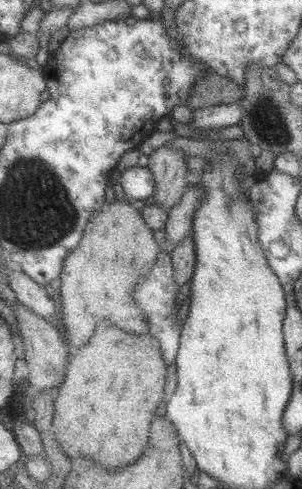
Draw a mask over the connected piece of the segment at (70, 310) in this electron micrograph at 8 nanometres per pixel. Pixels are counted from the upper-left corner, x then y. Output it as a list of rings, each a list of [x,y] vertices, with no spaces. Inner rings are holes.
[[[127,198],[119,201],[115,199],[111,205],[103,205],[90,218],[90,222],[86,226],[82,246],[67,259],[61,278],[64,311],[62,322],[66,326],[72,352],[75,351],[75,346],[81,348],[83,344],[87,344],[89,338],[93,336],[93,330],[97,328],[97,324],[105,322],[105,320],[115,322],[115,326],[123,326],[122,329],[127,330],[129,334],[139,334],[139,336],[147,334],[147,330],[149,330],[147,317],[143,310],[138,307],[133,292],[138,288],[140,276],[147,274],[152,269],[152,266],[155,266],[159,257],[160,244],[153,237],[153,233],[154,231],[146,225],[141,210],[129,205]]]

